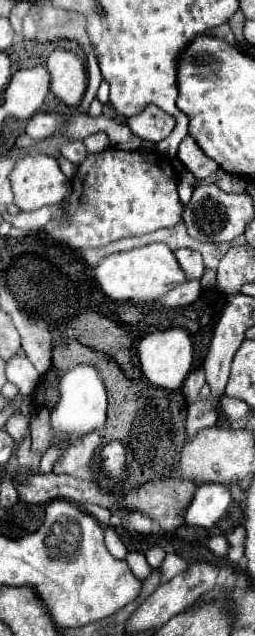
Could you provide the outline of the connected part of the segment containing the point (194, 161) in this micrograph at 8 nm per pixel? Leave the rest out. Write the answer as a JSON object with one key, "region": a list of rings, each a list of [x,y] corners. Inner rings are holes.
{"region":[[[186,135],[182,139],[182,143],[178,147],[178,159],[186,165],[188,171],[192,171],[200,179],[212,175],[218,169],[218,165],[214,161],[210,161],[210,157],[206,157],[202,153],[202,149],[198,149],[196,141],[190,135]]]}

